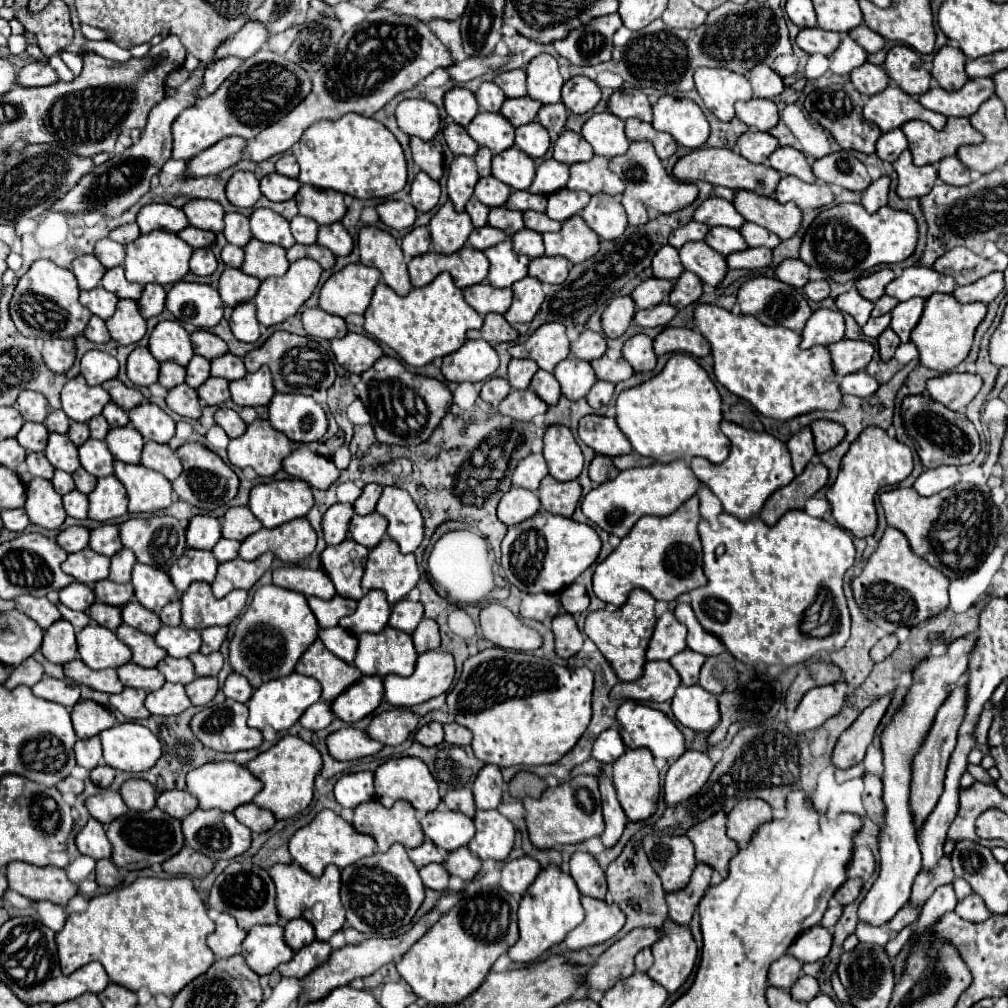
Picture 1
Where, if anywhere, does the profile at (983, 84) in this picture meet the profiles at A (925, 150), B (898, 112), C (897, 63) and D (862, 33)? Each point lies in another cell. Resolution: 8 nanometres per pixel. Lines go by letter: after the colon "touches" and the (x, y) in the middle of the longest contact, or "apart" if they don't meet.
A: touches (958, 117)
B: touches (930, 109)
C: touches (925, 91)
D: apart

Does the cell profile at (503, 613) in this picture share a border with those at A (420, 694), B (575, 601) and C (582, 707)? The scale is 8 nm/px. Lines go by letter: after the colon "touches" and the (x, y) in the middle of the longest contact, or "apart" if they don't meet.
A: apart
B: apart
C: touches (509, 649)

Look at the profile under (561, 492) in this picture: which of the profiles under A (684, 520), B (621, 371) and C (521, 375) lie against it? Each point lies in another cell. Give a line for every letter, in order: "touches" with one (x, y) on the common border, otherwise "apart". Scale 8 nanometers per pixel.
A: apart
B: apart
C: apart

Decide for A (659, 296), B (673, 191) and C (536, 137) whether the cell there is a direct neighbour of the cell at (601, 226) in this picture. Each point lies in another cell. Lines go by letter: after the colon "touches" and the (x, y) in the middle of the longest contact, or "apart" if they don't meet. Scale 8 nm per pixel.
A: apart
B: touches (624, 210)
C: apart

